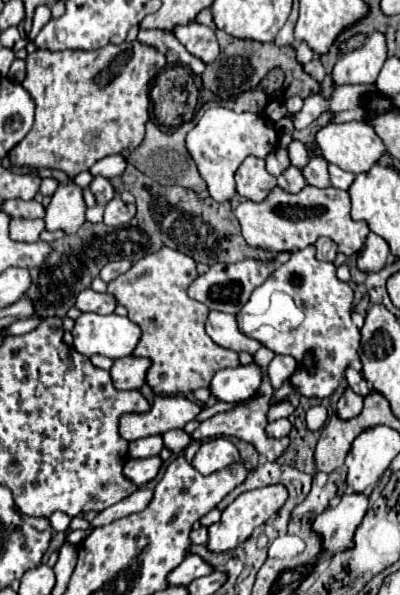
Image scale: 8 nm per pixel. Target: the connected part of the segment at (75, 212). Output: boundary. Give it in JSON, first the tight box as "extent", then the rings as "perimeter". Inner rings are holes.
{"extent":[45,183,85,233],"perimeter":[[[61,183],[47,207],[45,225],[49,231],[61,229],[65,233],[75,233],[85,223],[85,211],[83,187],[77,183]]]}

